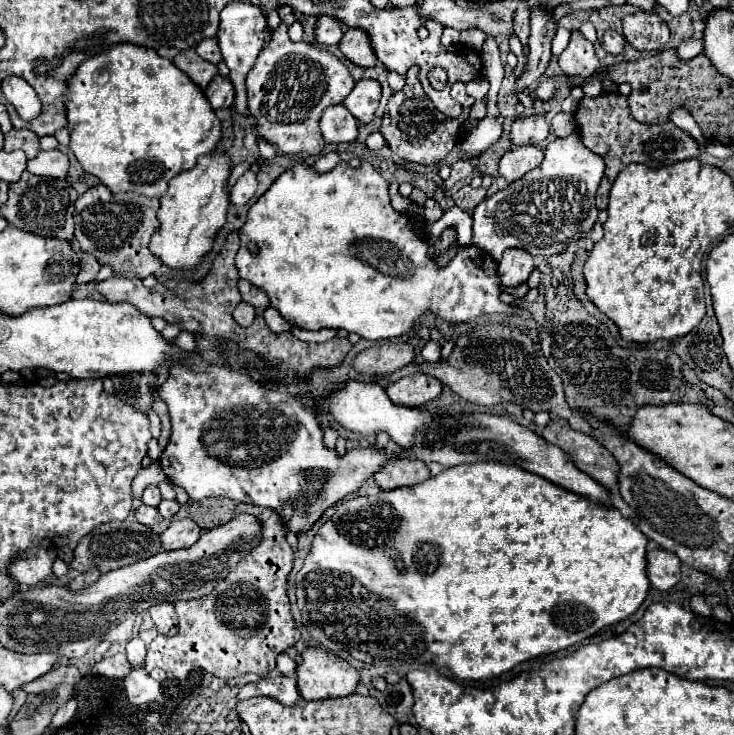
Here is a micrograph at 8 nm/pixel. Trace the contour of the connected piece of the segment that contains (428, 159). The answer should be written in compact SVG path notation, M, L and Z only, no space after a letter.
M412 67L408 71L404 89L398 93L392 93L386 109L388 109L388 117L384 117L380 133L384 135L388 147L406 161L420 163L420 165L436 165L458 143L462 119L442 117L442 113L434 107L434 103L428 99L428 95L424 93L418 81L418 67Z

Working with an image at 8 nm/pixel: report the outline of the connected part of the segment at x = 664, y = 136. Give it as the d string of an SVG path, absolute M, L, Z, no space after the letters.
M618 91L602 93L594 99L584 97L578 103L574 117L576 117L578 131L582 133L584 145L588 149L592 149L596 155L600 155L606 163L606 171L604 171L604 177L602 177L598 193L596 193L598 209L606 209L610 187L612 187L614 179L618 177L618 173L622 171L622 167L626 167L630 163L642 163L648 167L664 167L664 165L674 165L678 161L694 159L700 155L698 143L690 135L686 135L682 129L678 129L674 123L664 123L664 125L638 123L630 115L628 97L620 95Z

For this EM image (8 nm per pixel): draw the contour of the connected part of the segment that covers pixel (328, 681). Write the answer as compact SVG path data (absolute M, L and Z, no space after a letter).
M308 647L302 651L296 677L300 697L306 701L346 697L356 691L360 681L360 673L348 661L318 647Z

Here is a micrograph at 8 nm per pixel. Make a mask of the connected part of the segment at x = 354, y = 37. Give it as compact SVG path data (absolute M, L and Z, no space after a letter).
M346 29L342 41L338 43L338 49L354 65L360 65L360 67L376 65L374 51L370 51L370 41L366 41L366 35L362 35L362 31Z

